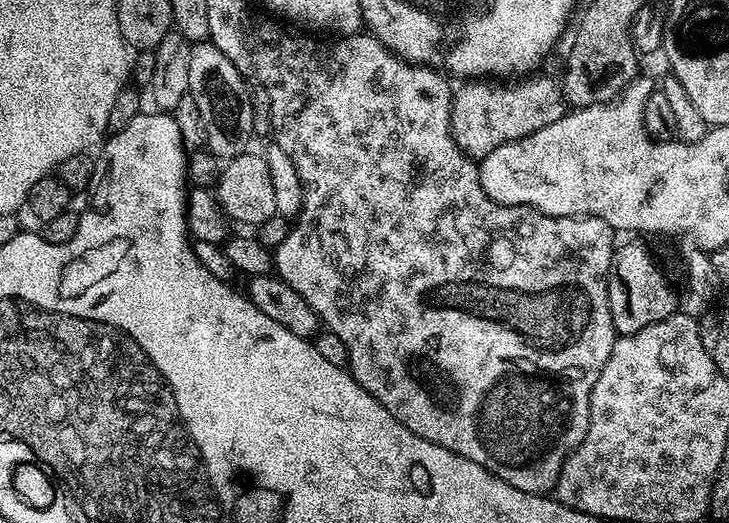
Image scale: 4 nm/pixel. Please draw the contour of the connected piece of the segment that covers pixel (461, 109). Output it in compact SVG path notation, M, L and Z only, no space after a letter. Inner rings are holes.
M528 74L523 78L513 79L511 82L497 82L492 78L472 78L452 93L450 106L450 130L454 142L464 153L479 162L490 154L490 150L498 150L506 142L514 142L518 138L526 138L534 134L534 130L542 130L542 126L550 126L550 122L558 122L566 111L566 101L561 85L556 84L548 76Z

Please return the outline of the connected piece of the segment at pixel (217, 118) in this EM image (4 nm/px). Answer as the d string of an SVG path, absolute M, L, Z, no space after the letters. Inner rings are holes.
M196 42L191 45L190 76L188 91L198 104L201 126L204 128L204 144L207 151L221 161L227 162L234 156L249 151L252 130L252 97L246 77L210 42Z

